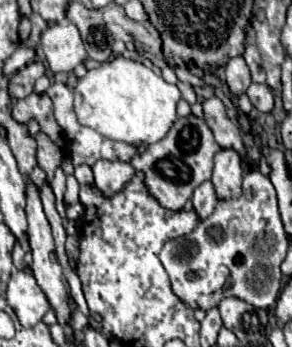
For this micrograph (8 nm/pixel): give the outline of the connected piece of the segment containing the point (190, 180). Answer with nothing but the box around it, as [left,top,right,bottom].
[132,115,220,211]

